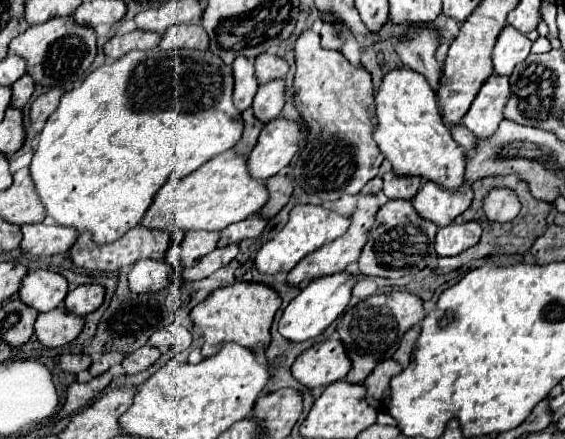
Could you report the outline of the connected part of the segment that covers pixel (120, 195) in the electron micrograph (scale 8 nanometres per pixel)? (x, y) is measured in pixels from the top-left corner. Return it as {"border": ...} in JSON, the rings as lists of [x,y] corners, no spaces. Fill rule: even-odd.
{"border":[[[146,49],[146,51],[132,51],[128,55],[124,55],[118,61],[112,63],[104,63],[102,67],[98,67],[96,71],[92,71],[84,83],[78,89],[66,91],[60,99],[58,109],[50,115],[46,127],[42,129],[40,137],[38,137],[38,149],[34,153],[32,165],[30,165],[30,173],[36,185],[36,191],[40,195],[40,201],[46,207],[46,213],[64,227],[74,227],[74,229],[88,229],[92,231],[92,239],[96,243],[112,243],[116,239],[120,239],[124,233],[128,233],[132,227],[136,227],[146,209],[150,207],[156,191],[162,187],[162,183],[170,177],[170,173],[184,173],[190,175],[192,171],[196,171],[200,165],[204,165],[208,159],[212,159],[218,153],[224,153],[228,149],[232,149],[240,137],[242,137],[242,113],[238,109],[234,109],[234,101],[232,101],[232,91],[234,91],[234,75],[230,65],[226,65],[220,57],[214,57],[214,53],[206,51],[198,51],[198,49],[176,49],[172,53],[164,53],[160,49]]]}

